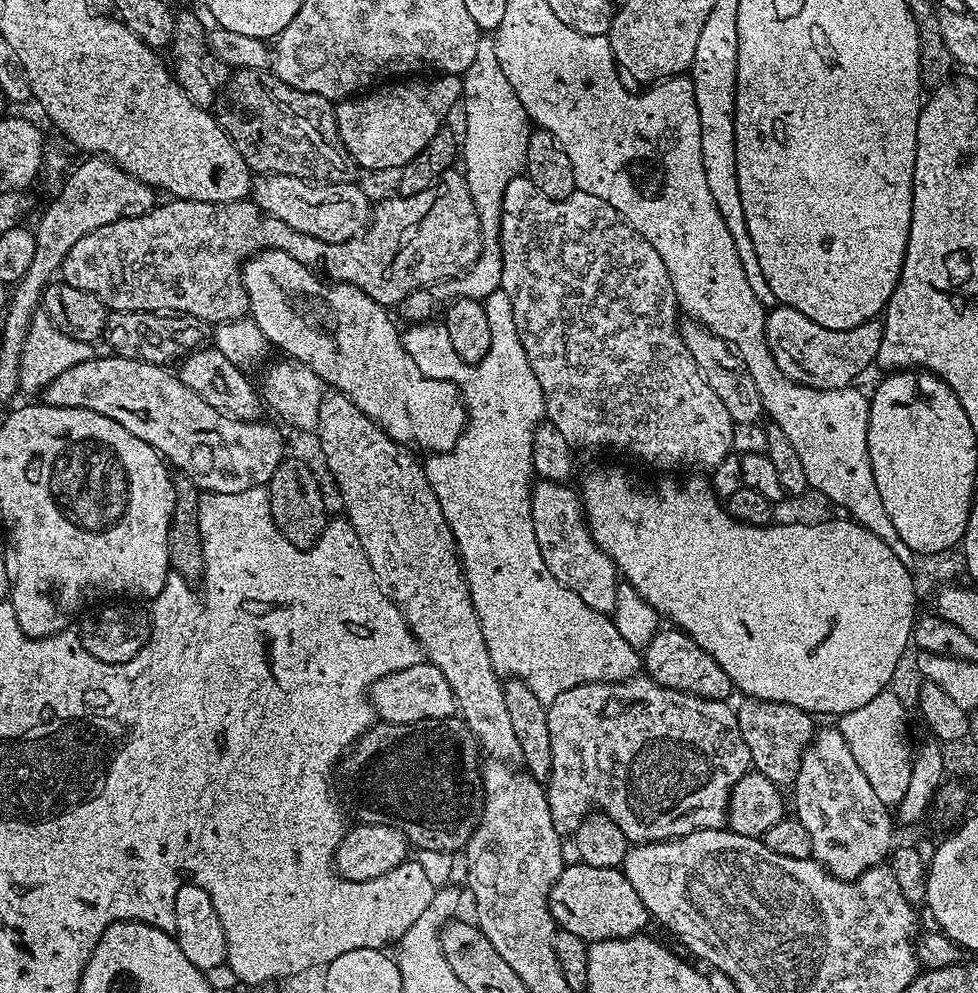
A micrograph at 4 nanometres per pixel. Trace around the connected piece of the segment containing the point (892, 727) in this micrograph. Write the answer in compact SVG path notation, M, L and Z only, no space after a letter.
M885 690L878 698L866 702L866 706L850 710L838 720L842 738L846 738L850 754L854 754L854 762L858 762L862 774L866 774L874 794L889 806L900 804L910 790L914 752L910 744L908 748L908 740L904 737L904 708L905 701L895 691Z

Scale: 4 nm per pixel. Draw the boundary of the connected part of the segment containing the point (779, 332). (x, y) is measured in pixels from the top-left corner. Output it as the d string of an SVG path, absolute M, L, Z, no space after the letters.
M776 306L764 317L764 333L770 354L786 378L818 390L834 390L855 385L856 379L871 364L877 363L884 325L879 319L874 319L850 330L826 330L826 326L810 322L810 318L806 318L806 314L798 314L798 310Z

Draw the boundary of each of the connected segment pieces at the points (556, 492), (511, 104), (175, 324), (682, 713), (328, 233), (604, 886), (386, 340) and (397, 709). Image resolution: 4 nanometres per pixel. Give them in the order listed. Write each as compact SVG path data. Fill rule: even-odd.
M537 479L532 486L532 517L534 538L538 538L538 550L542 550L546 570L550 570L566 590L574 590L586 606L601 614L612 614L618 583L616 564L594 542L584 519L581 493L577 489L575 492L572 486Z
M481 35L478 42L478 50L474 54L474 62L470 62L468 69L462 73L464 81L464 94L462 97L462 109L464 108L464 136L462 132L462 175L470 186L470 198L474 198L474 206L480 215L480 233L484 248L480 256L466 272L447 281L449 297L465 296L483 301L490 294L500 291L502 282L502 254L500 253L500 219L502 218L502 194L506 192L506 186L514 177L524 172L524 159L526 158L526 146L533 129L522 102L518 102L518 94L514 94L514 86L506 78L502 66L498 63L498 50L495 39L491 35Z
M109 311L104 327L103 343L108 343L115 355L122 358L145 360L151 364L167 365L171 356L183 357L210 340L209 325L195 320L193 316L164 315L158 312L113 312Z
M637 674L628 680L619 680L617 684L579 684L570 690L562 690L562 694L558 694L558 698L554 698L554 702L547 705L547 709L552 765L546 781L546 791L550 806L550 822L554 822L554 830L560 837L571 837L578 830L584 817L593 810L599 810L603 815L610 817L633 845L649 844L655 840L672 840L675 836L685 836L698 830L725 827L732 788L738 782L738 778L742 778L752 768L750 749L742 739L742 730L738 730L736 710L731 703L670 690L654 682L647 674Z
M260 174L253 179L251 199L274 218L282 218L286 226L294 226L302 234L322 238L322 242L346 242L360 235L370 223L368 196L349 182L313 182L286 174Z
M569 863L550 890L548 909L563 931L578 934L578 938L585 942L639 936L647 929L644 927L650 924L646 906L642 906L642 898L638 898L638 890L630 886L620 868Z
M265 248L255 256L249 256L242 265L240 277L248 295L250 318L260 327L273 349L281 348L285 357L310 366L310 370L314 370L314 374L318 374L320 381L329 389L350 398L362 414L369 416L399 444L421 448L424 454L450 452L455 448L466 423L460 390L449 380L435 380L414 366L414 358L406 354L401 329L396 329L388 313L391 311L385 305L374 302L374 298L349 284L325 282L315 272L302 266L298 258L290 258L290 254L273 248Z
M421 662L378 678L370 689L370 703L375 715L385 724L413 724L434 718L457 715L454 690L438 666Z

